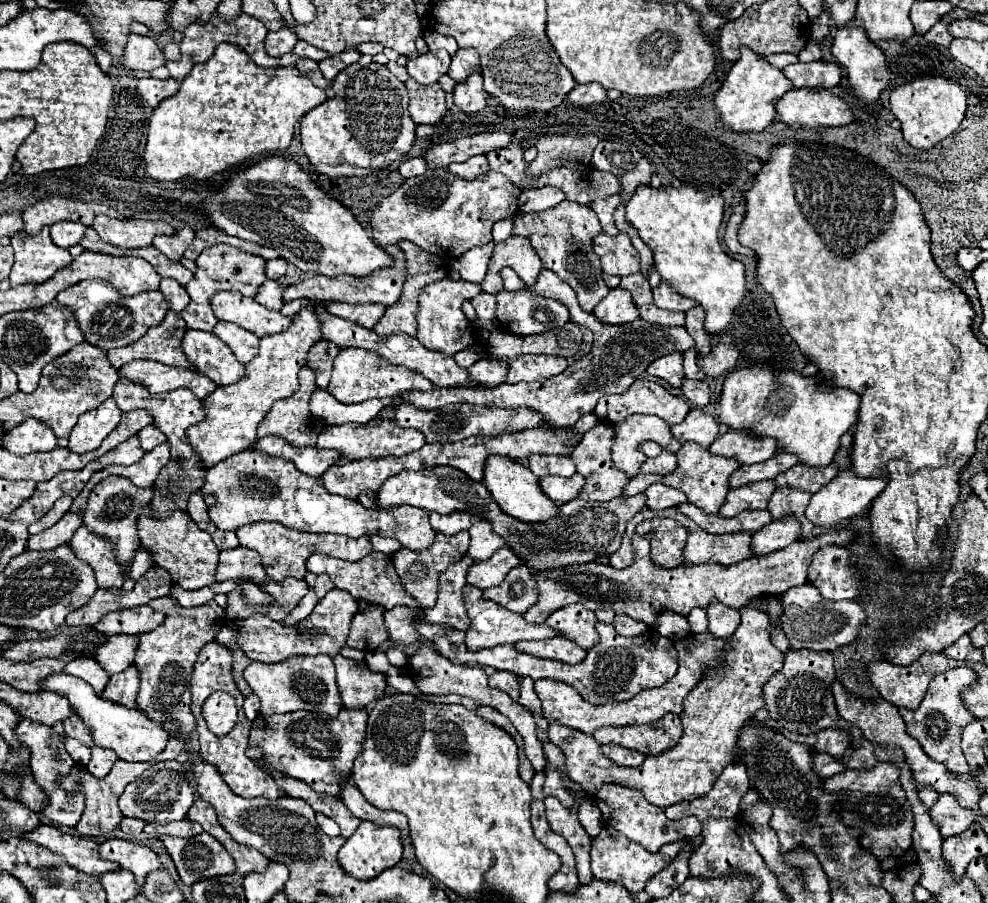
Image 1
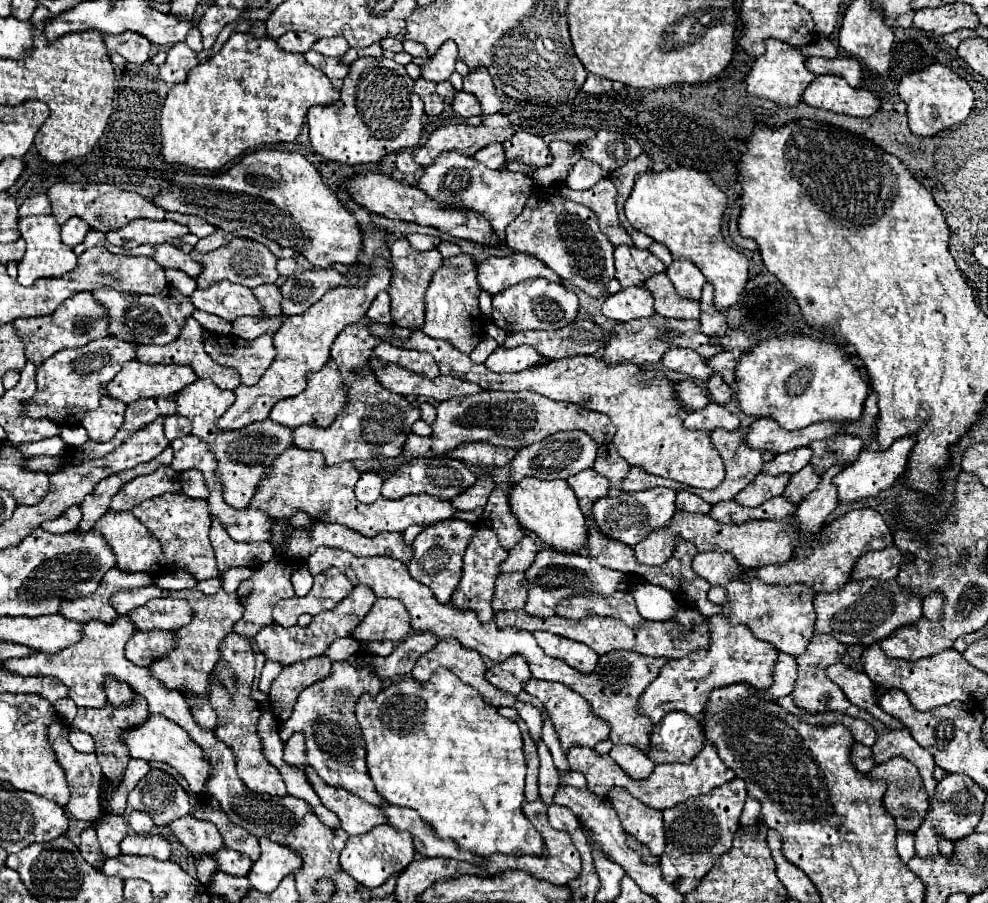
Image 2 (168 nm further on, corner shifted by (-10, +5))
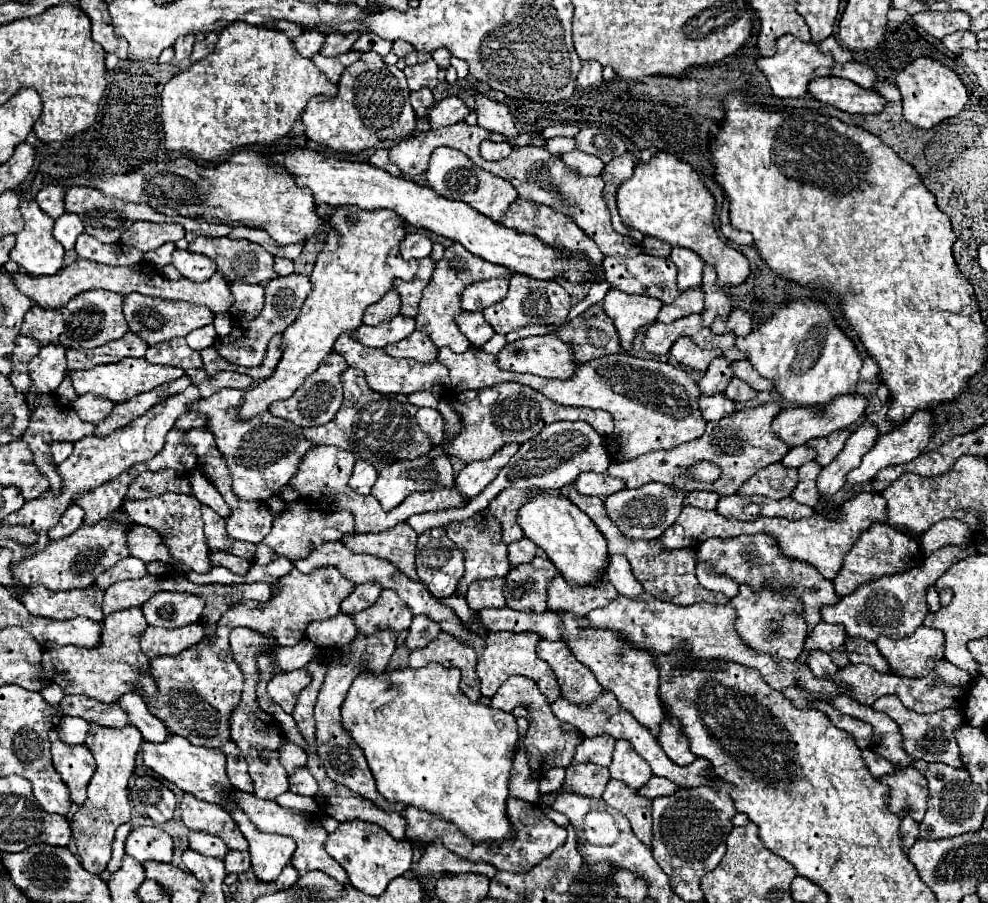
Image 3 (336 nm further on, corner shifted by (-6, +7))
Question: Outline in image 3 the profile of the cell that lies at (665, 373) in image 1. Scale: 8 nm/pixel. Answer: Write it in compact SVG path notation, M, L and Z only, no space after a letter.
M682 337L678 339L672 349L670 349L670 355L682 365L682 367L690 367L694 371L706 371L710 361L720 357L722 353L718 353L716 349L710 349L710 351L704 351L700 347L694 345L694 341L690 341L688 337Z

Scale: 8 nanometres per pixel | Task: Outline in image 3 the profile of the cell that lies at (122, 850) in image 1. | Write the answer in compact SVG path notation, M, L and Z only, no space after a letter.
M136 827L126 837L126 853L136 861L172 861L172 837L160 827Z

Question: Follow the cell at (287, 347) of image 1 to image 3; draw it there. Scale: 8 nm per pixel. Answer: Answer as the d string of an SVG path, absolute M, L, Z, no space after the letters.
M344 205L330 215L330 227L332 231L328 233L324 249L310 275L312 293L304 301L296 321L282 333L286 347L274 375L244 391L244 403L238 409L238 417L242 421L266 411L270 403L278 399L288 399L304 383L304 379L318 369L322 359L334 349L336 339L362 323L366 307L376 303L376 299L392 287L396 277L412 281L416 275L416 259L412 259L410 265L398 251L406 233L404 221L396 213L386 209L364 211Z

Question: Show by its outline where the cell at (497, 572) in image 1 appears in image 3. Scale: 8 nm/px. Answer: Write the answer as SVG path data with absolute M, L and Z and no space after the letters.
M522 537L520 541L514 541L508 545L508 559L510 559L510 565L516 567L516 565L522 565L522 563L528 563L536 557L536 545L528 539L528 537Z

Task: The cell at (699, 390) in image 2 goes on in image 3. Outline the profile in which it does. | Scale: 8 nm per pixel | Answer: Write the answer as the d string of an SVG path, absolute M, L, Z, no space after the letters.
M718 357L712 361L708 371L702 375L702 379L696 381L702 395L716 395L724 391L724 385L728 385L728 377L732 377L732 371L728 369L728 361L724 357Z

